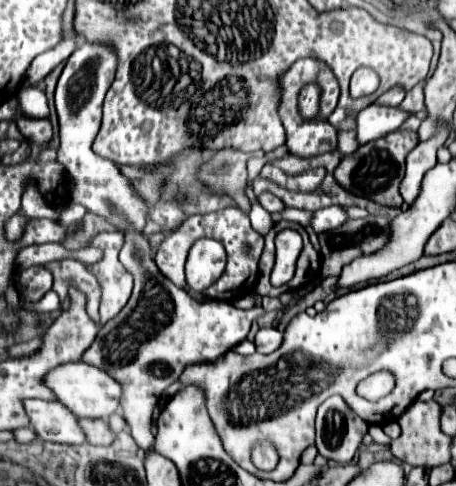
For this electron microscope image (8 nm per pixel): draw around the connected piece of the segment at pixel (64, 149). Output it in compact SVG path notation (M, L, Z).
M82 41L66 61L56 85L56 109L60 119L58 159L72 179L70 199L84 205L90 213L102 217L124 235L120 263L134 277L134 291L126 307L100 327L96 341L84 353L82 361L106 369L122 383L122 415L138 447L148 449L154 443L152 413L160 395L192 363L212 363L240 341L246 339L252 321L260 319L264 307L248 311L236 309L224 301L196 301L160 273L154 251L144 235L146 221L154 209L134 183L112 161L92 151L94 137L102 121L102 103L118 69L118 55L110 43Z

